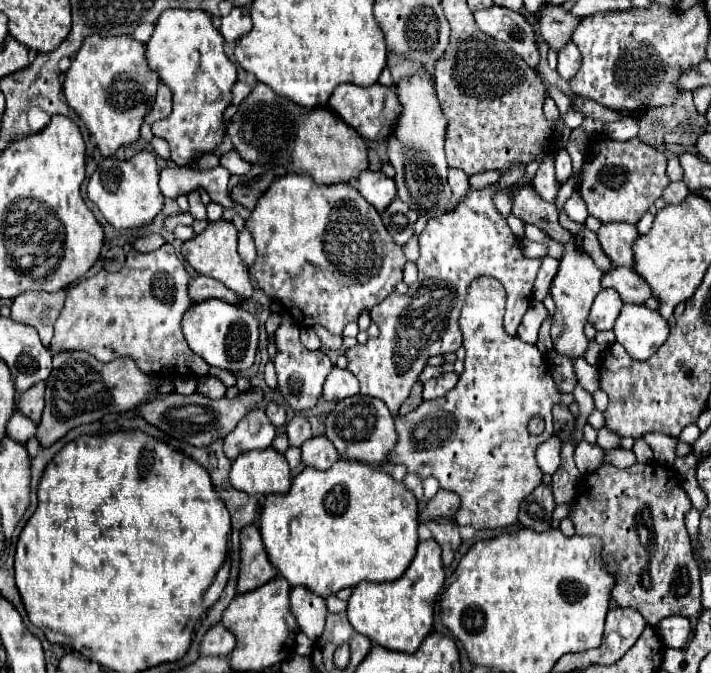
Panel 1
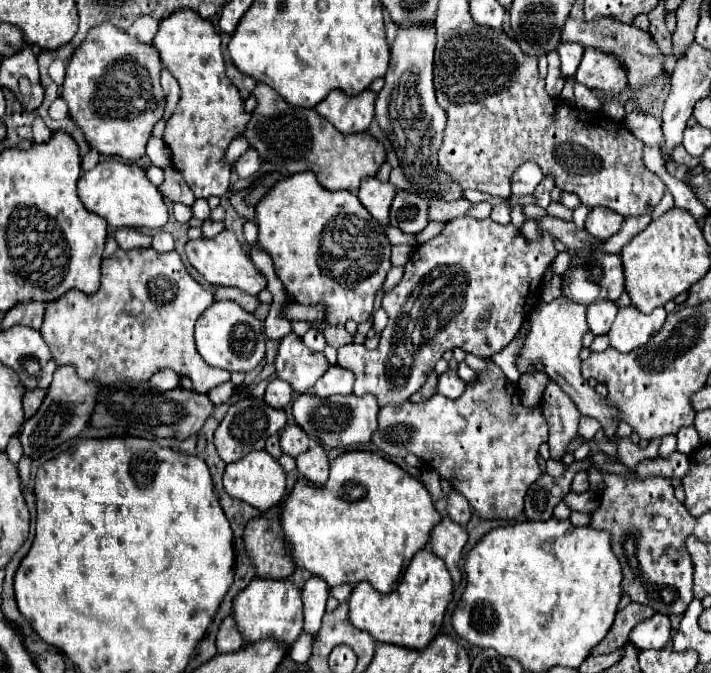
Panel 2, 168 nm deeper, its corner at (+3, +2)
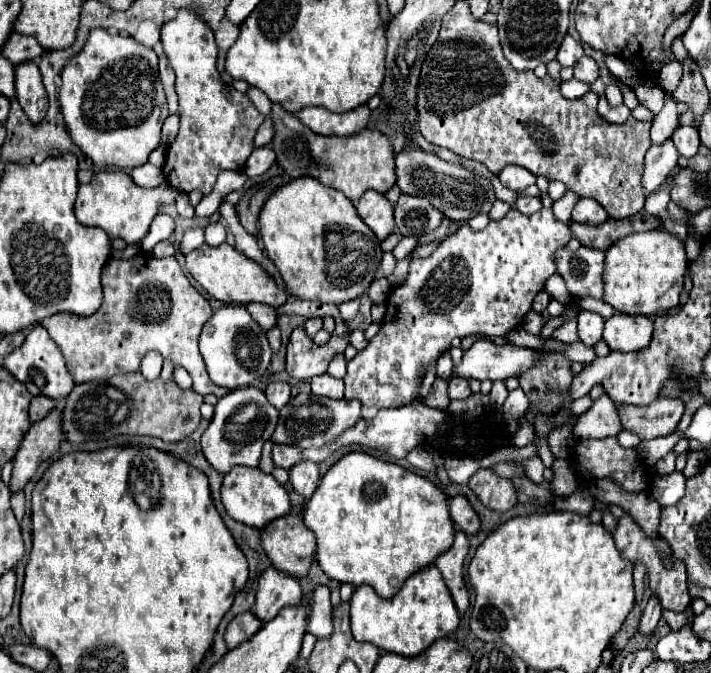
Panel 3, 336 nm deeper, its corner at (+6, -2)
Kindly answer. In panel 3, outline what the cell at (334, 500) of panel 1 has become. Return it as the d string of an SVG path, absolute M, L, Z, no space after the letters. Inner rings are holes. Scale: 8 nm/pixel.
M365 452L345 454L321 478L319 488L305 504L305 526L317 536L317 556L321 570L339 582L355 586L369 584L381 598L393 598L405 580L431 566L453 544L455 526L449 516L447 494L427 478L409 472L393 462L383 462Z

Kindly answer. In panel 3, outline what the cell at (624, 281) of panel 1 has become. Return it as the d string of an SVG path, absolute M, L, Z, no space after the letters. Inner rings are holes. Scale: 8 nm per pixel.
M581 246L575 252L557 250L555 254L557 272L567 284L571 296L593 296L603 298L603 264L605 252Z

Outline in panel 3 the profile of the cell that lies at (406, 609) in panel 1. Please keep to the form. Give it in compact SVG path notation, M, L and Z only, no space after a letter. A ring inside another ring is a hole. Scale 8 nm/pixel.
M435 566L413 574L395 598L381 598L369 584L361 584L351 598L351 634L357 642L369 642L385 652L401 656L419 656L433 640L449 636L459 626L459 612L455 602Z

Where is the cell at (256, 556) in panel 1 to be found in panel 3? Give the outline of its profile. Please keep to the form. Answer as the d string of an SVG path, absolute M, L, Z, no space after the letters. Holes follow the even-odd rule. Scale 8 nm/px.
M297 512L273 520L261 532L263 548L271 564L297 578L307 576L315 558L315 534L303 524Z

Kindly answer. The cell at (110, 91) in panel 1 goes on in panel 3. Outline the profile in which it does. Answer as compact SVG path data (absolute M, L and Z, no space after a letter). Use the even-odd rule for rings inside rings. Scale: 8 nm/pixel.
M93 28L91 34L89 34L87 44L83 46L83 50L65 64L65 68L63 68L63 72L61 72L61 78L63 78L63 86L61 86L61 90L59 90L59 104L61 104L61 114L63 114L63 118L65 118L65 126L67 126L69 134L71 134L71 138L73 138L73 142L83 150L83 154L85 154L97 168L111 168L111 166L115 166L115 168L135 168L135 166L141 166L141 164L145 164L145 162L149 160L149 154L151 154L151 152L159 146L159 142L161 142L161 126L163 126L165 118L169 116L165 90L163 90L161 80L159 80L159 74L157 74L157 54L155 54L151 48L135 42L131 36L127 36L127 38L125 38L125 36L119 36L119 34L113 36L113 34L109 34L107 30Z

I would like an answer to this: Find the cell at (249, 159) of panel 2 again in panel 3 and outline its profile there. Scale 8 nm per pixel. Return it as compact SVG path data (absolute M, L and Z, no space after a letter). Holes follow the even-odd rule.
M263 146L263 148L253 150L253 154L249 156L249 160L245 164L245 174L249 178L253 178L253 176L259 176L259 174L267 172L271 168L271 164L275 162L275 158L277 156L273 154L273 150L269 146Z

